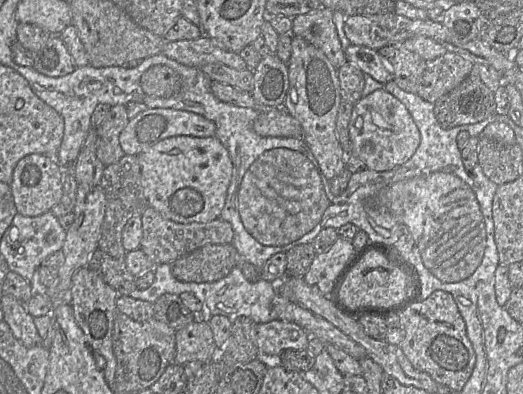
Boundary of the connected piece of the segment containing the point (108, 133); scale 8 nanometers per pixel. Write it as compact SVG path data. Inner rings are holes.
M115 105L110 107L103 123L96 128L96 155L105 167L118 162L125 155L119 143L119 136L128 122L126 106Z

